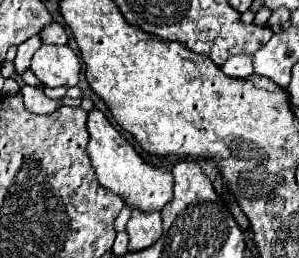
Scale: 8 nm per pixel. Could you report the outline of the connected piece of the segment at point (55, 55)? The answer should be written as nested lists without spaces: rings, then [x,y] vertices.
[[[41,45],[31,71],[45,87],[73,87],[79,81],[79,57],[69,45]]]

